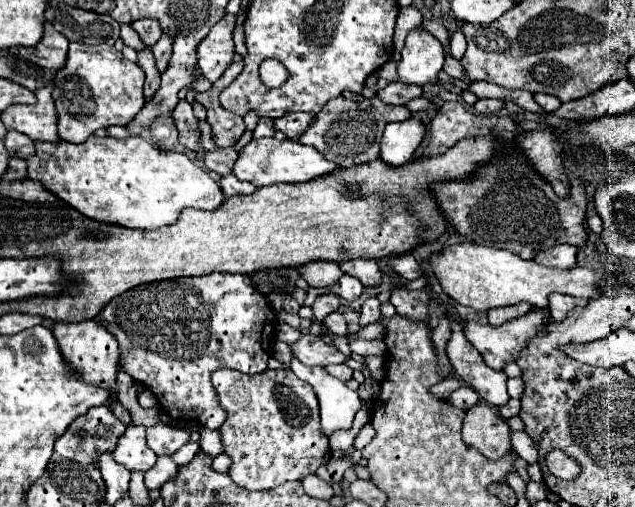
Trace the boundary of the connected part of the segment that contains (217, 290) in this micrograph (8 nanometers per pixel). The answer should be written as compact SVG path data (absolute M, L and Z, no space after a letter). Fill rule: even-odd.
M208 274L196 278L178 278L178 280L160 280L140 284L108 302L108 306L98 314L98 320L108 328L108 332L120 344L120 366L126 374L130 374L136 382L142 382L150 388L150 392L158 398L158 404L168 412L172 420L182 422L196 422L200 426L218 430L220 424L226 420L226 412L222 410L216 390L210 382L210 374L216 368L234 368L246 374L264 372L270 348L274 342L276 332L276 314L266 302L266 298L256 292L254 284L244 274ZM224 300L224 320L216 318L216 312L210 304ZM188 324L198 324L200 328L222 328L224 332L176 332L184 330Z

